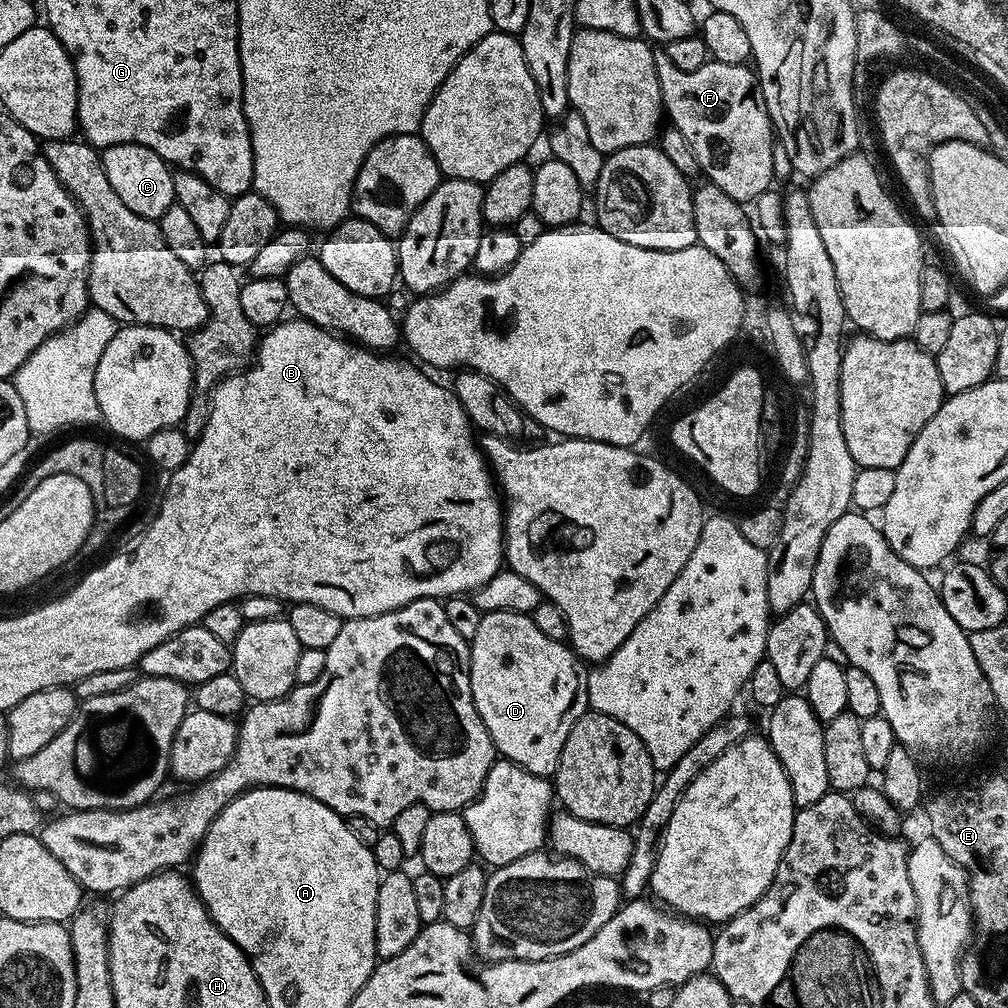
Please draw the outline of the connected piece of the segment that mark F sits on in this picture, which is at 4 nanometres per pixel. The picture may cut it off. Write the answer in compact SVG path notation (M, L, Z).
M654 51L654 66L660 83L660 93L664 103L663 111L670 119L671 127L676 128L690 142L690 150L696 159L697 169L705 172L707 183L718 186L730 198L741 202L755 202L763 192L774 184L774 163L771 146L774 141L774 120L769 105L764 102L757 73L742 64L727 64L709 59L698 70L683 72L670 62L667 51Z

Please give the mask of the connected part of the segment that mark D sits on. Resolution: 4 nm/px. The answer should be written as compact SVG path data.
M485 612L482 622L478 622L478 634L474 634L474 638L470 641L470 647L472 650L470 690L474 698L474 706L490 734L492 745L495 746L497 753L503 759L512 760L518 766L530 770L530 774L545 778L555 777L556 767L562 754L562 746L566 746L566 734L570 734L574 722L578 722L578 718L582 718L585 712L589 711L588 672L585 661L581 660L565 641L546 638L546 634L542 634L542 630L538 630L538 626L534 626L531 615L522 612Z

